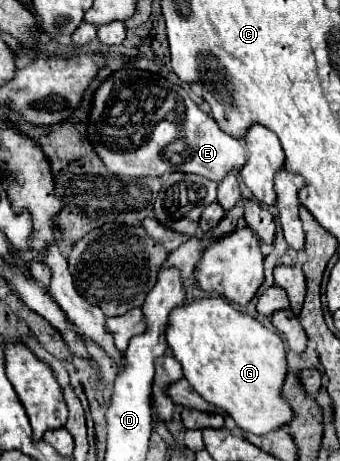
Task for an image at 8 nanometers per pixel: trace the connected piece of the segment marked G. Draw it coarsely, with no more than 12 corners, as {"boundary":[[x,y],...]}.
{"boundary":[[224,297],[184,301],[166,341],[240,429],[292,419],[278,333]]}

